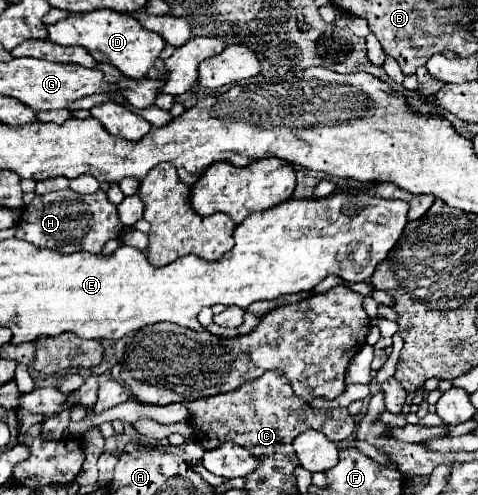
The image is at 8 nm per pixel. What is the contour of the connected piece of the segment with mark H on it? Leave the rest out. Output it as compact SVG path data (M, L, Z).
M73 189L51 191L43 197L35 195L35 199L21 211L17 223L17 239L25 239L41 249L53 249L63 255L87 251L101 253L103 245L109 239L117 239L123 223L117 217L117 207L107 199L105 191L97 191L91 195L75 193Z

